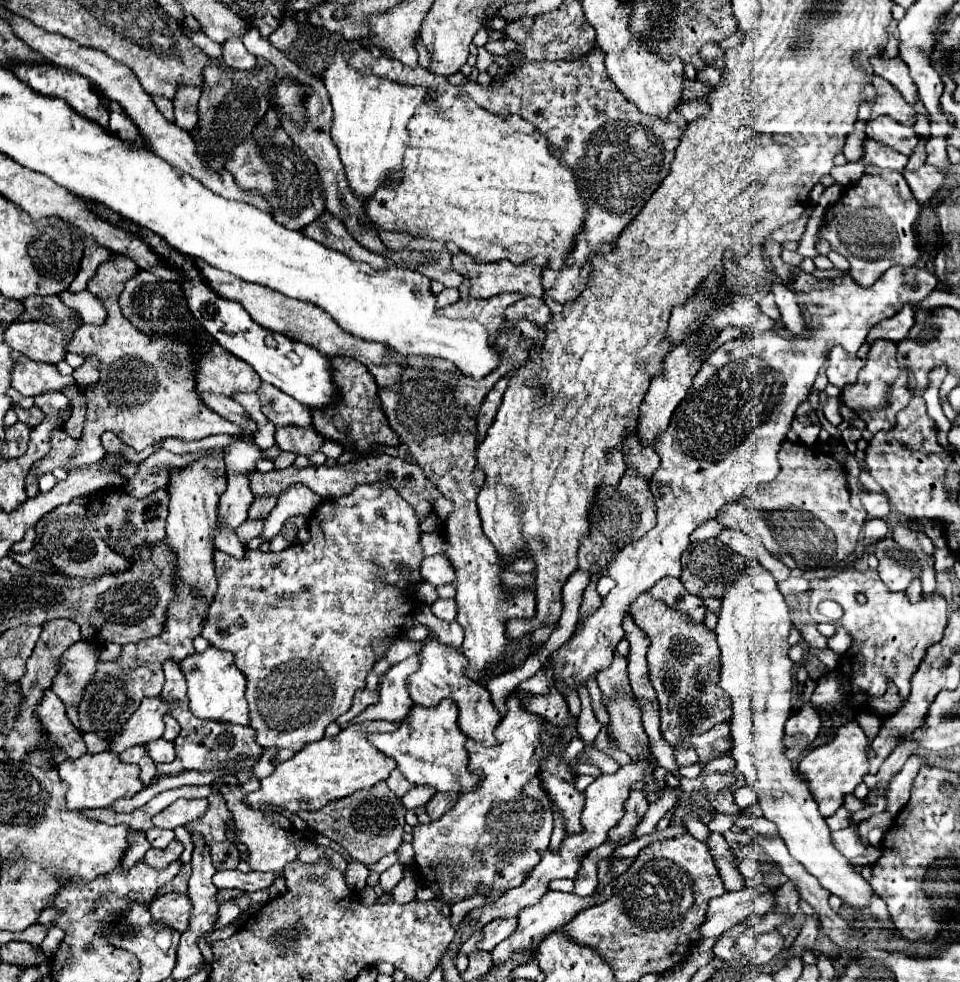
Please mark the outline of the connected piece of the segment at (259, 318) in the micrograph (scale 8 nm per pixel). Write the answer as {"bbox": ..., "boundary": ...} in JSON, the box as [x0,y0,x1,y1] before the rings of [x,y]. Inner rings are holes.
{"bbox":[195,262,403,386],"boundary":[[[195,262],[195,264],[203,270],[203,278],[207,278],[207,284],[219,296],[225,296],[229,300],[237,300],[251,314],[251,318],[257,324],[261,324],[263,328],[285,334],[291,340],[309,344],[309,346],[317,348],[321,354],[325,354],[329,358],[333,358],[333,356],[349,356],[349,358],[355,358],[355,360],[363,362],[367,366],[367,370],[373,374],[377,386],[389,386],[395,380],[399,380],[403,366],[393,364],[389,358],[385,358],[387,346],[383,346],[379,342],[367,342],[367,340],[361,340],[361,338],[355,338],[355,336],[347,334],[345,330],[341,330],[333,322],[333,318],[325,310],[319,310],[317,306],[311,306],[309,302],[299,302],[295,298],[287,298],[287,296],[283,296],[283,294],[279,294],[275,290],[267,290],[265,286],[243,282],[243,280],[235,278],[233,274],[223,274],[223,270],[215,270],[213,266],[207,266],[205,262],[203,264]]]}

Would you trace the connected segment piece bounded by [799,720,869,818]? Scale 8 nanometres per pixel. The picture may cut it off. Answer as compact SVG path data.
M847 720L835 730L835 738L831 742L813 748L799 762L799 778L807 782L809 792L819 802L819 810L823 818L833 816L843 806L845 796L853 794L855 788L863 782L863 776L869 772L869 762L865 752L867 746L869 746L869 740L861 730L861 726L855 720Z

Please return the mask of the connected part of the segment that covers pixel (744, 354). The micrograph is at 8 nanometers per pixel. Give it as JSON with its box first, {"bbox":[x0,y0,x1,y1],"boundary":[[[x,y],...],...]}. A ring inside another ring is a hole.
{"bbox":[551,240,935,690],"boundary":[[[767,240],[765,252],[773,262],[773,274],[791,292],[799,296],[801,304],[807,306],[807,312],[811,314],[811,318],[805,322],[809,334],[805,339],[797,338],[795,341],[779,338],[773,330],[763,334],[743,334],[737,340],[719,346],[705,360],[703,370],[699,370],[699,374],[693,380],[693,388],[687,392],[687,398],[675,408],[669,428],[663,434],[659,434],[657,452],[661,458],[661,466],[651,476],[651,492],[655,496],[655,508],[657,508],[657,526],[651,528],[639,542],[625,546],[615,556],[611,566],[607,568],[607,574],[617,582],[615,588],[603,598],[601,608],[581,622],[577,634],[553,654],[551,666],[555,666],[555,680],[563,680],[573,690],[577,688],[577,682],[587,684],[589,676],[595,676],[599,670],[603,670],[603,666],[607,666],[607,662],[611,662],[611,654],[615,646],[625,636],[621,622],[623,616],[631,612],[631,602],[635,602],[635,598],[643,590],[653,588],[661,578],[681,576],[679,558],[689,546],[691,532],[697,530],[707,520],[715,518],[721,506],[729,502],[737,502],[743,496],[751,496],[759,486],[775,480],[775,476],[779,474],[777,452],[785,440],[785,434],[791,428],[797,406],[807,400],[819,370],[825,366],[829,350],[835,344],[839,344],[845,348],[849,358],[855,358],[859,346],[865,342],[869,330],[875,324],[895,316],[909,302],[921,302],[935,288],[935,276],[931,272],[919,268],[899,268],[899,266],[887,270],[879,278],[879,282],[875,282],[875,286],[871,288],[857,286],[855,282],[851,282],[849,274],[843,274],[835,280],[819,282],[811,274],[805,274],[799,268],[791,268],[787,262],[783,262],[781,244]]]}

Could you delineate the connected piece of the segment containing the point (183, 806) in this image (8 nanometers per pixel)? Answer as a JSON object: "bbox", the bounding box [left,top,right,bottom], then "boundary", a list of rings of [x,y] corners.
{"bbox":[153,798,209,830],"boundary":[[[203,798],[203,800],[177,800],[175,804],[165,808],[163,812],[159,812],[153,818],[153,824],[157,828],[175,830],[177,826],[183,826],[183,824],[187,824],[191,820],[201,818],[205,814],[207,806],[209,806],[207,798]]]}

